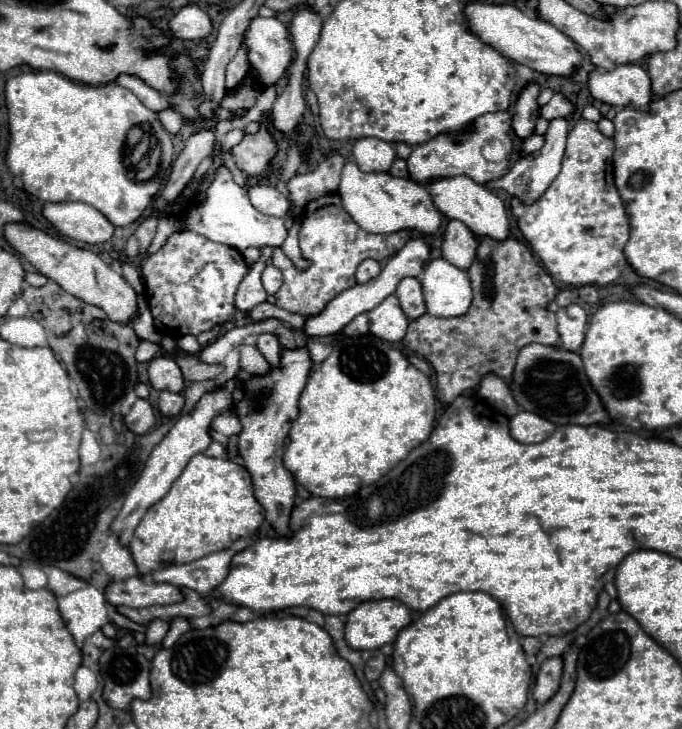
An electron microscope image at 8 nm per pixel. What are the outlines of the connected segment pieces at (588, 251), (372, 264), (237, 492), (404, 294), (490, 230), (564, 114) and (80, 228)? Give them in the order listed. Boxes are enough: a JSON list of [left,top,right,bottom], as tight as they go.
[[512,120,630,286],[356,260,380,284],[128,454,264,576],[396,276,426,320],[428,176,510,240],[540,92,574,120],[42,202,114,244]]

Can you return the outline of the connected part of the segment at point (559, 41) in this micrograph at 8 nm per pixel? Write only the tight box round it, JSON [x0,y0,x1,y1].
[464,2,584,78]

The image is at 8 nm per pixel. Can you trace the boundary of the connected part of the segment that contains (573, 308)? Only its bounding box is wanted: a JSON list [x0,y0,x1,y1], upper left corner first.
[556,304,588,352]

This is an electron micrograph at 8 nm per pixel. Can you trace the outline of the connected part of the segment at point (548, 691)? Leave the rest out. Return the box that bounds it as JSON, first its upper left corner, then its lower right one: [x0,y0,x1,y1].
[532,658,562,704]

